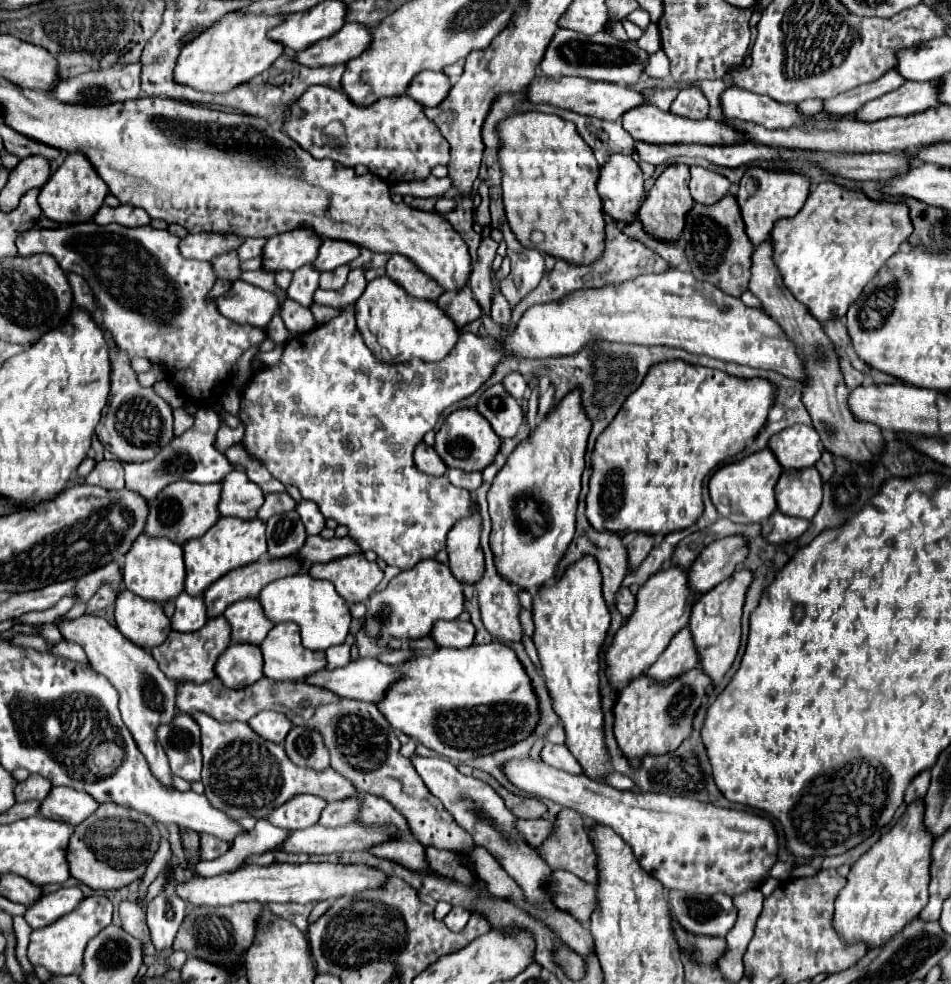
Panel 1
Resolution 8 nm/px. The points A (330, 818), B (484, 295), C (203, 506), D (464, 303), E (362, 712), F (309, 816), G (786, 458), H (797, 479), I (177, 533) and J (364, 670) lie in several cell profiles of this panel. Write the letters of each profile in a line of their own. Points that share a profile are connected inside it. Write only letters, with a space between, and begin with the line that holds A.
A
B
C I
D
E
F
G
H
J

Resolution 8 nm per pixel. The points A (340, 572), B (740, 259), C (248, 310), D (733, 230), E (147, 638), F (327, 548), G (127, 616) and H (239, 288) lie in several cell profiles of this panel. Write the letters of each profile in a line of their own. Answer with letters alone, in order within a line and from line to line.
A
B D
C H
E G
F

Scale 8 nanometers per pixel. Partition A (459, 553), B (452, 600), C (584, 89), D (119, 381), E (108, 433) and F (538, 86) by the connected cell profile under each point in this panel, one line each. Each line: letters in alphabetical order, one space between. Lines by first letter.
A
B
C F
D E

